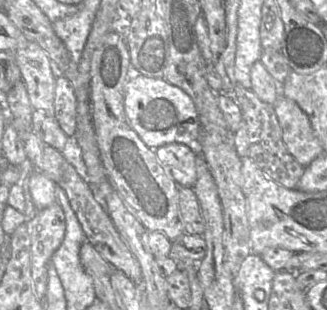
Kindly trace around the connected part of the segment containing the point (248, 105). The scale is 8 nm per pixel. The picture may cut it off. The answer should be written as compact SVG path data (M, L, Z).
M236 84L228 93L240 107L242 120L248 130L248 157L251 158L262 172L274 182L288 189L296 189L305 167L299 164L288 152L283 139L282 130L275 113L274 105L261 101L251 89Z

